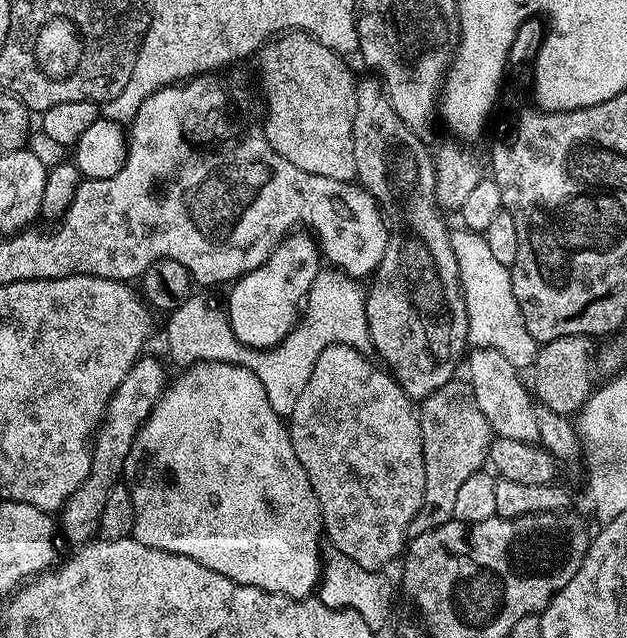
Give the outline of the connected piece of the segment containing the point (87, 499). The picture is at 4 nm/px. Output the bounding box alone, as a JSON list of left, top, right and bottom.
[58,353,165,545]

